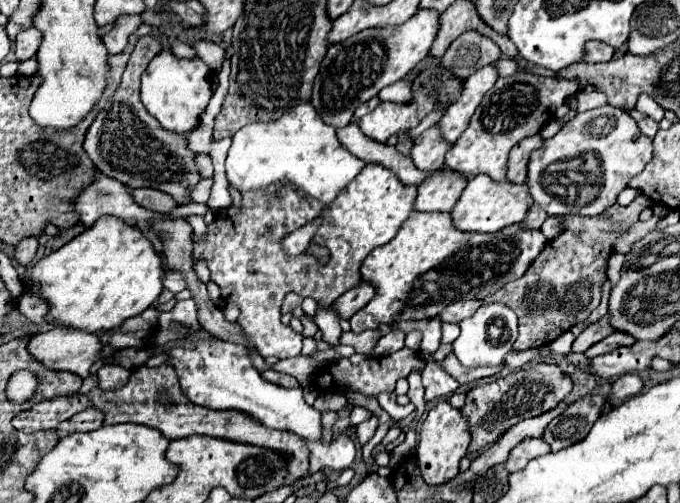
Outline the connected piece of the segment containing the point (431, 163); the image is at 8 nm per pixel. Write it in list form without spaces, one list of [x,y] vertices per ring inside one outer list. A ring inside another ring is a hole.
[[[434,125],[414,139],[414,145],[410,149],[410,159],[414,161],[414,165],[420,171],[432,173],[432,171],[438,171],[444,167],[444,155],[450,147],[452,145],[440,137],[440,133]]]

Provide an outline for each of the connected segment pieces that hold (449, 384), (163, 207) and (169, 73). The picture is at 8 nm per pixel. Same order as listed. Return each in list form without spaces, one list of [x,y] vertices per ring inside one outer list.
[[[428,363],[426,365],[426,369],[422,373],[422,383],[426,389],[426,393],[424,393],[426,403],[448,397],[460,387],[460,383],[440,367],[440,363]]]
[[[128,189],[128,193],[144,209],[170,213],[176,207],[176,201],[168,193],[162,193],[158,189]]]
[[[162,51],[156,55],[148,69],[142,75],[142,87],[140,87],[140,99],[148,113],[156,117],[162,125],[162,129],[174,131],[174,133],[188,133],[200,123],[200,115],[204,113],[210,97],[212,97],[212,71],[202,59],[178,59],[170,51]]]

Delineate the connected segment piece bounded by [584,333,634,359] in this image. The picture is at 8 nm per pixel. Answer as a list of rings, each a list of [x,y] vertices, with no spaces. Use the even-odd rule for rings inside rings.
[[[612,333],[612,335],[608,335],[606,339],[602,339],[602,341],[598,341],[596,345],[592,345],[584,355],[586,355],[588,359],[592,359],[592,357],[598,357],[598,355],[610,353],[610,351],[614,351],[616,347],[628,347],[628,345],[632,345],[632,343],[634,343],[634,339],[628,337],[626,333]]]

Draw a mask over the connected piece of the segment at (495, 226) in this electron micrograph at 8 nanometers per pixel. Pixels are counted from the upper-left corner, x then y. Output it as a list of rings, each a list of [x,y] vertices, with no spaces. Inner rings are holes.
[[[476,175],[468,181],[460,199],[450,211],[452,225],[466,233],[498,233],[500,229],[520,223],[532,205],[528,185],[508,185],[508,181],[492,181],[488,175]]]

